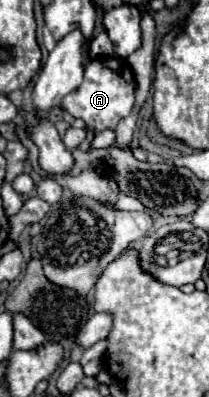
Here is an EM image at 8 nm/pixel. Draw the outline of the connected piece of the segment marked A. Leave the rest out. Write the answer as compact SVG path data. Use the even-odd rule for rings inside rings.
M120 58L92 60L86 66L84 82L62 100L62 108L68 110L74 118L82 118L88 128L96 130L96 134L106 128L116 128L118 122L130 114L132 106L134 106L134 74L128 62Z

